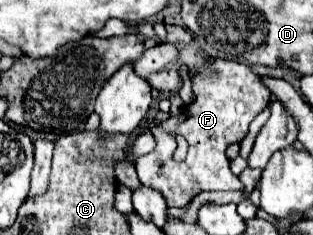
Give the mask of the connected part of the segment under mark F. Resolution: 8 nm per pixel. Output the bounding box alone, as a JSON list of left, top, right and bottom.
[136,57,270,207]

